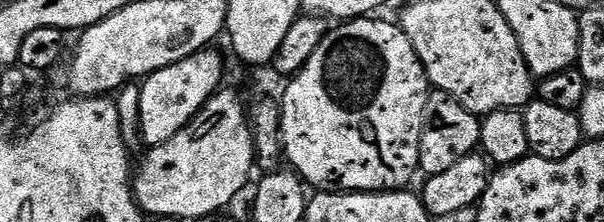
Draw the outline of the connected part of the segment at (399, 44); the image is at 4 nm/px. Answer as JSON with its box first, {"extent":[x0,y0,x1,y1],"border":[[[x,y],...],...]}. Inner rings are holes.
{"extent":[280,18,431,192],"border":[[[358,18],[338,23],[330,27],[329,32],[319,42],[315,54],[307,58],[307,62],[297,71],[297,75],[288,81],[285,88],[285,97],[280,97],[281,106],[281,141],[285,147],[284,159],[288,167],[296,172],[310,189],[317,192],[395,192],[410,187],[413,175],[418,175],[421,163],[419,162],[419,142],[423,134],[425,121],[425,107],[429,101],[431,85],[427,74],[423,70],[423,62],[419,62],[419,54],[415,54],[415,46],[401,29],[400,23],[381,18]]]}

